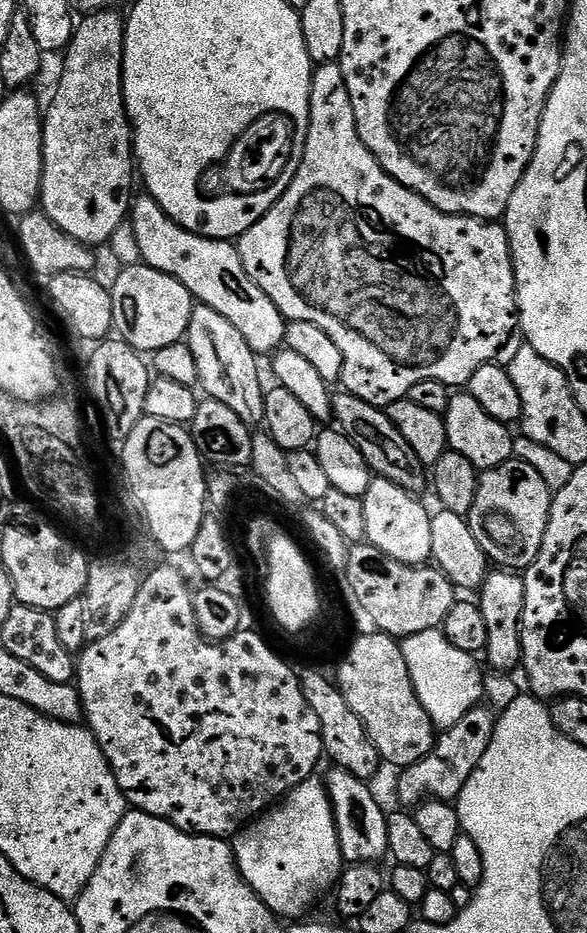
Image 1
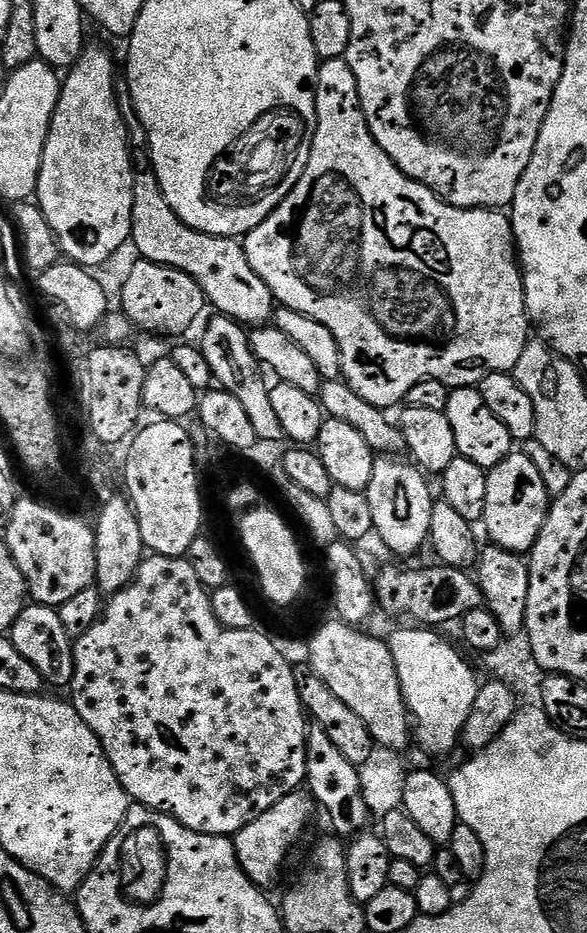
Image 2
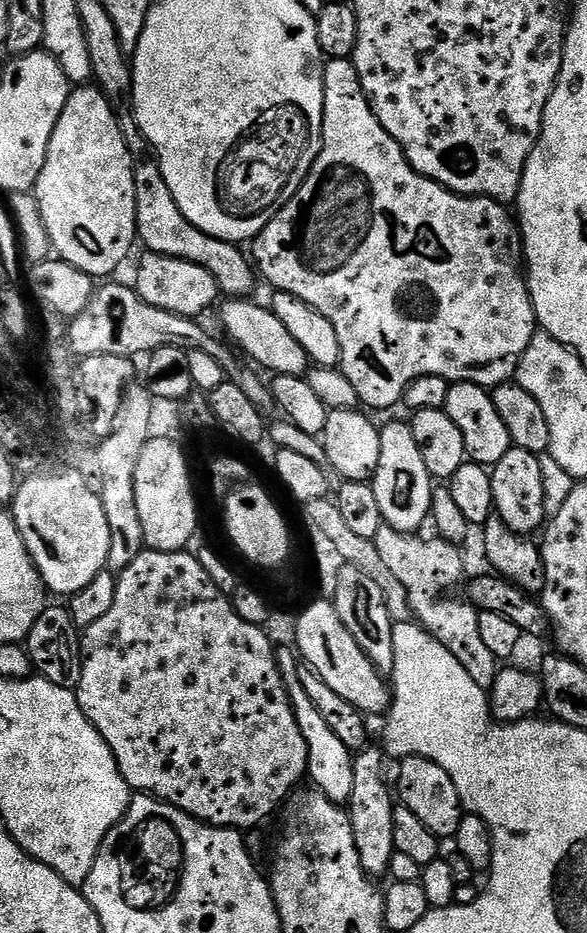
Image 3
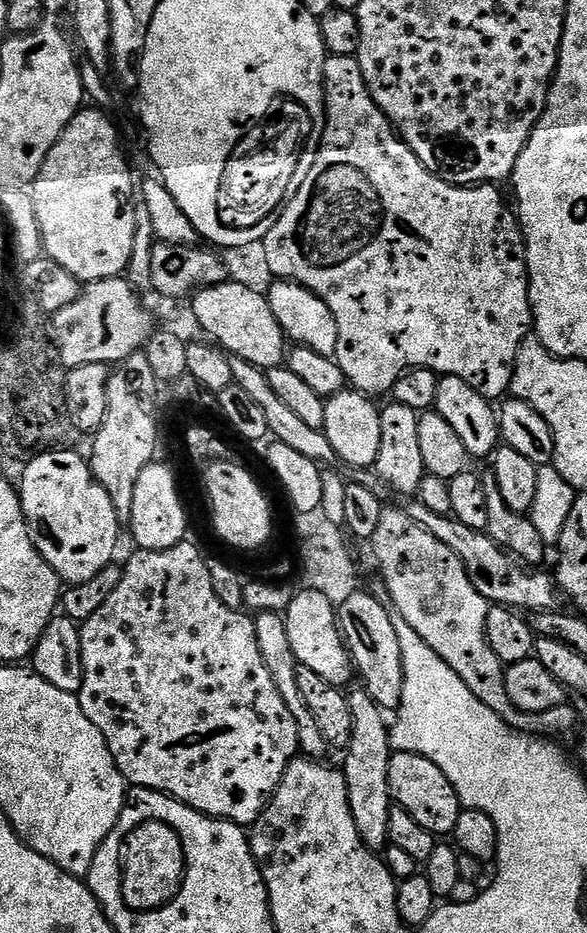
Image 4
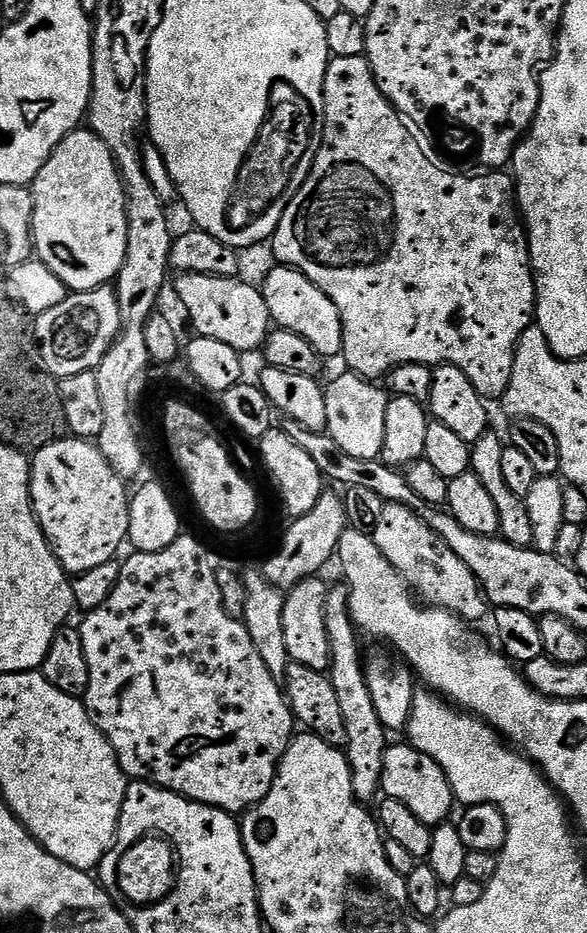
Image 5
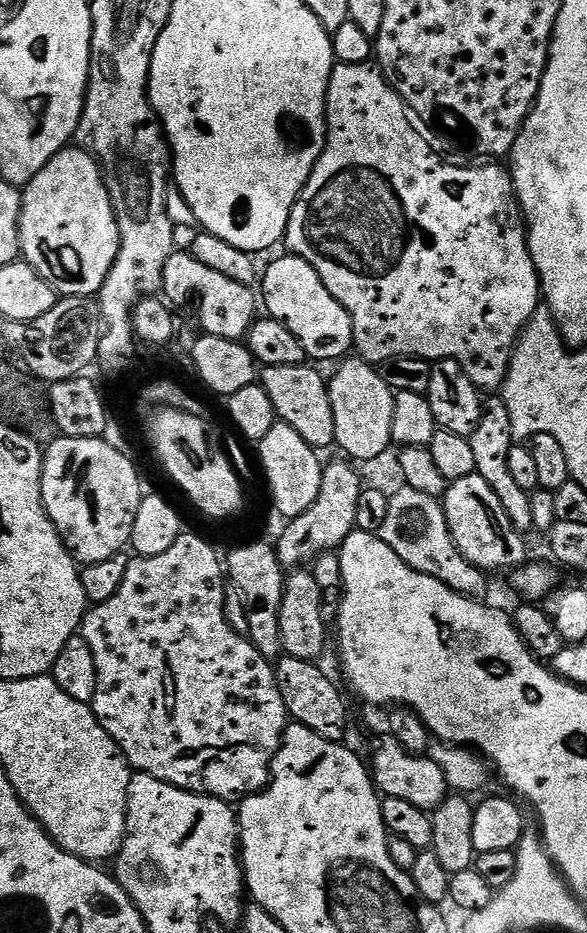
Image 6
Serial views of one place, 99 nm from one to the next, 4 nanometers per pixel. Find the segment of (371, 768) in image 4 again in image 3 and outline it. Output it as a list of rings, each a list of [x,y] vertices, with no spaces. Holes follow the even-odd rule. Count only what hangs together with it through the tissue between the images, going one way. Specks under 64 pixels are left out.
[[[365,747],[355,753],[352,762],[352,789],[346,805],[350,826],[354,834],[354,846],[362,870],[373,878],[388,876],[390,858],[397,852],[394,846],[394,796],[384,785],[384,760],[386,756],[379,747]]]

